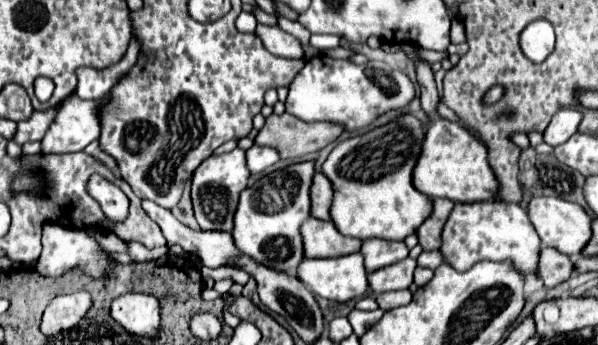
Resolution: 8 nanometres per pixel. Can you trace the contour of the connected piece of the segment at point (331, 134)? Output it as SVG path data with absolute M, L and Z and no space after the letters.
M272 114L254 138L256 144L276 148L280 158L300 158L318 152L344 132L342 124L304 122L292 114Z

